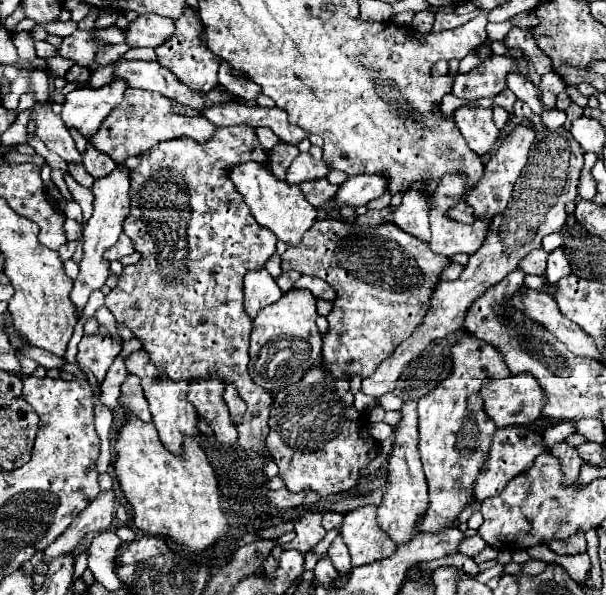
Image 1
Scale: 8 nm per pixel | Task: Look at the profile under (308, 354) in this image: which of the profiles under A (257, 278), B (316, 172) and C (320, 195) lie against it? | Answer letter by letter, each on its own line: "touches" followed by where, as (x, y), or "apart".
A: touches (267, 305)
B: apart
C: apart

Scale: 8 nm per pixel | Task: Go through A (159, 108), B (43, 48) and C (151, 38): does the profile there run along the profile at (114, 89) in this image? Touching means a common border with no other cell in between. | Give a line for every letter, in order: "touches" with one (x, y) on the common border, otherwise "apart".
A: touches (108, 113)
B: apart
C: apart

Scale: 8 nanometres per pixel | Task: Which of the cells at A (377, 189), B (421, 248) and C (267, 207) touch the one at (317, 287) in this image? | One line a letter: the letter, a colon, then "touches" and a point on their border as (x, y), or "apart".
A: apart
B: touches (326, 283)
C: apart

